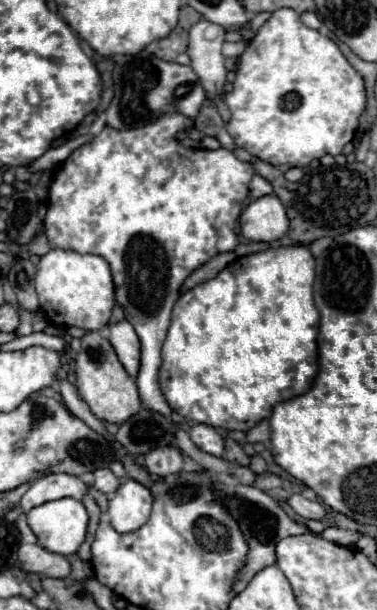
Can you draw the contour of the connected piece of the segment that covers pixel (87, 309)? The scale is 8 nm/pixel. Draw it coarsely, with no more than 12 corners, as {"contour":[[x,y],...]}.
{"contour":[[51,249],[37,263],[39,307],[99,331],[115,305],[109,263]]}

